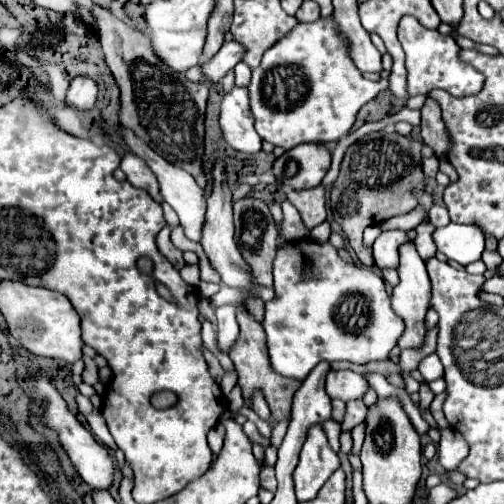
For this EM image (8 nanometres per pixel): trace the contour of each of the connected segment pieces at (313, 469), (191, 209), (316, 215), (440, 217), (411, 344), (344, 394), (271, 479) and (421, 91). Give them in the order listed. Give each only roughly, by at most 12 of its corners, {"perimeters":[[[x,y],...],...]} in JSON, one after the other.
{"perimeters":[[[320,423],[310,425],[294,469],[298,501],[310,501],[340,467]],[[126,127],[130,151],[156,173],[184,235],[202,239],[206,199],[190,173],[152,153]],[[324,187],[286,191],[308,229],[326,221]],[[438,205],[430,207],[428,217],[434,227],[450,223],[448,211]],[[414,245],[400,251],[392,309],[400,349],[420,349],[431,282]],[[330,371],[326,391],[332,399],[356,401],[368,381],[354,371]],[[262,467],[260,485],[276,491],[276,477],[272,467]],[[400,21],[410,97],[466,97],[484,75],[452,35]]]}

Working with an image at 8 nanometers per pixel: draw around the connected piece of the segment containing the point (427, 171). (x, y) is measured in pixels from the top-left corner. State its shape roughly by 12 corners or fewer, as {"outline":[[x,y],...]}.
{"outline":[[424,157],[425,176],[434,178],[439,171],[437,157]]}

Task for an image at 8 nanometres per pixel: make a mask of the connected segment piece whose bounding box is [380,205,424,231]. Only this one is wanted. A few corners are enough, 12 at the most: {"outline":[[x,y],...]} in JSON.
{"outline":[[418,205],[406,215],[398,215],[380,223],[386,229],[410,229],[424,221]]}

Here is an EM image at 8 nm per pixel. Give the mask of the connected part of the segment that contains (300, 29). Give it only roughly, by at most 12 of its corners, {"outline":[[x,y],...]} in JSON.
{"outline":[[330,15],[252,69],[262,141],[338,141],[388,83]]}

